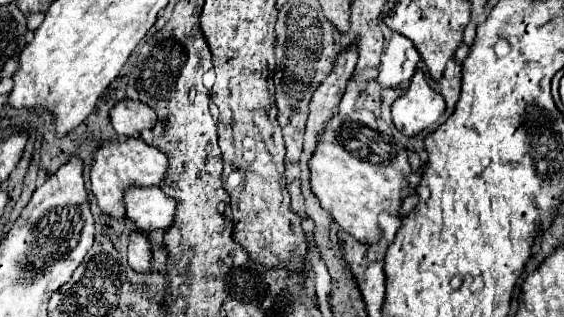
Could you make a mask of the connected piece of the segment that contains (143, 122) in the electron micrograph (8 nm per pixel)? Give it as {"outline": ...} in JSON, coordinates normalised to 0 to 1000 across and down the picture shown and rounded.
{"outline":[[[216,312],[202,331],[202,350],[195,350],[195,382],[213,432],[234,432],[252,407],[270,407],[277,388],[277,356],[252,319]]]}

